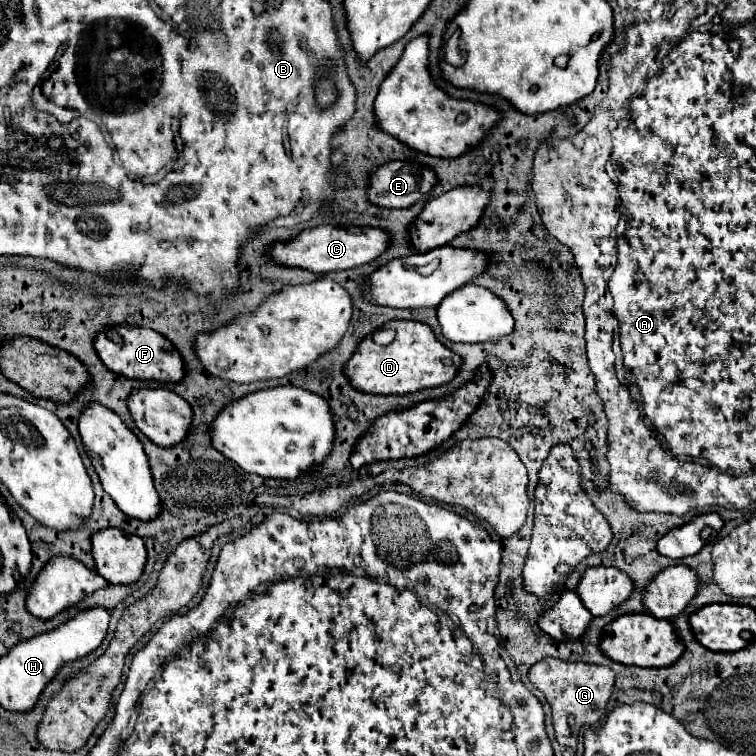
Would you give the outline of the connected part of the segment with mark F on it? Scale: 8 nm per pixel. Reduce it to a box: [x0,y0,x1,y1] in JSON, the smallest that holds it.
[96,326,186,382]

